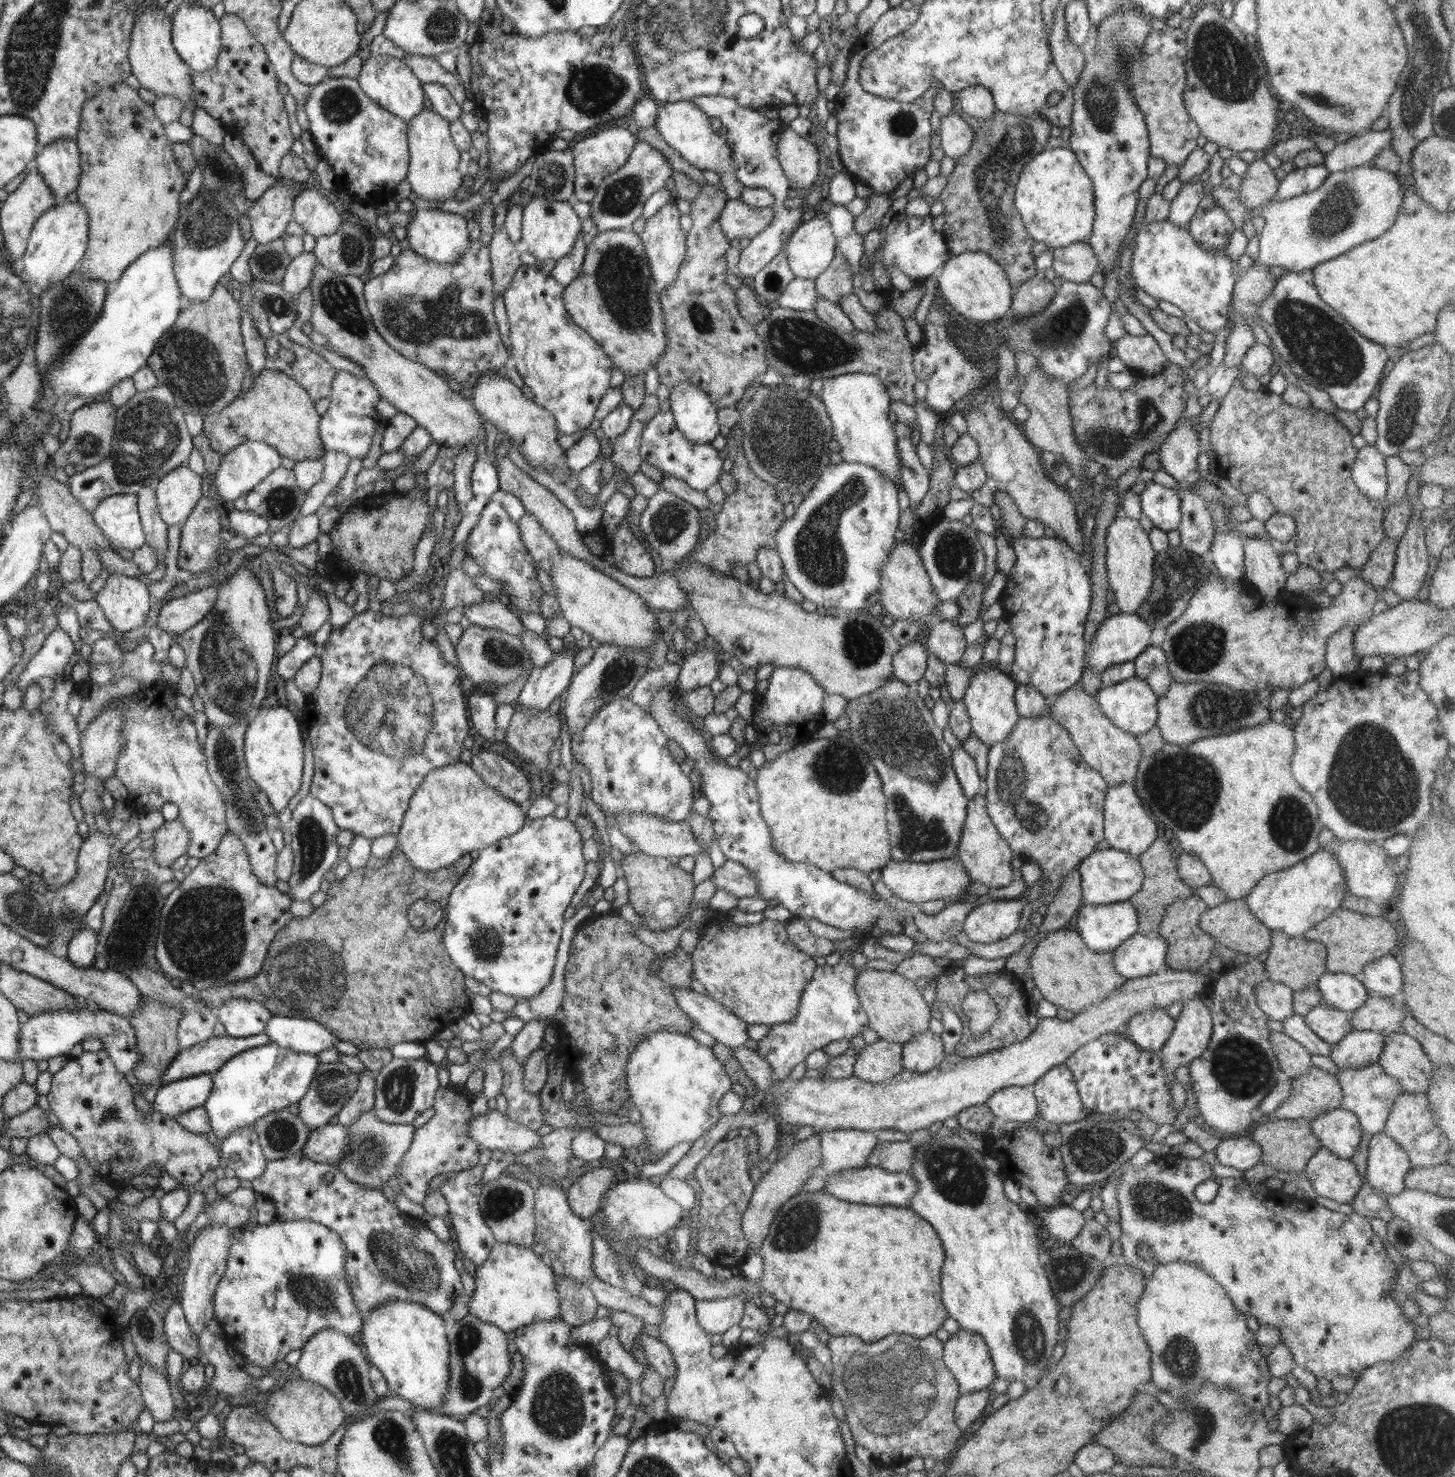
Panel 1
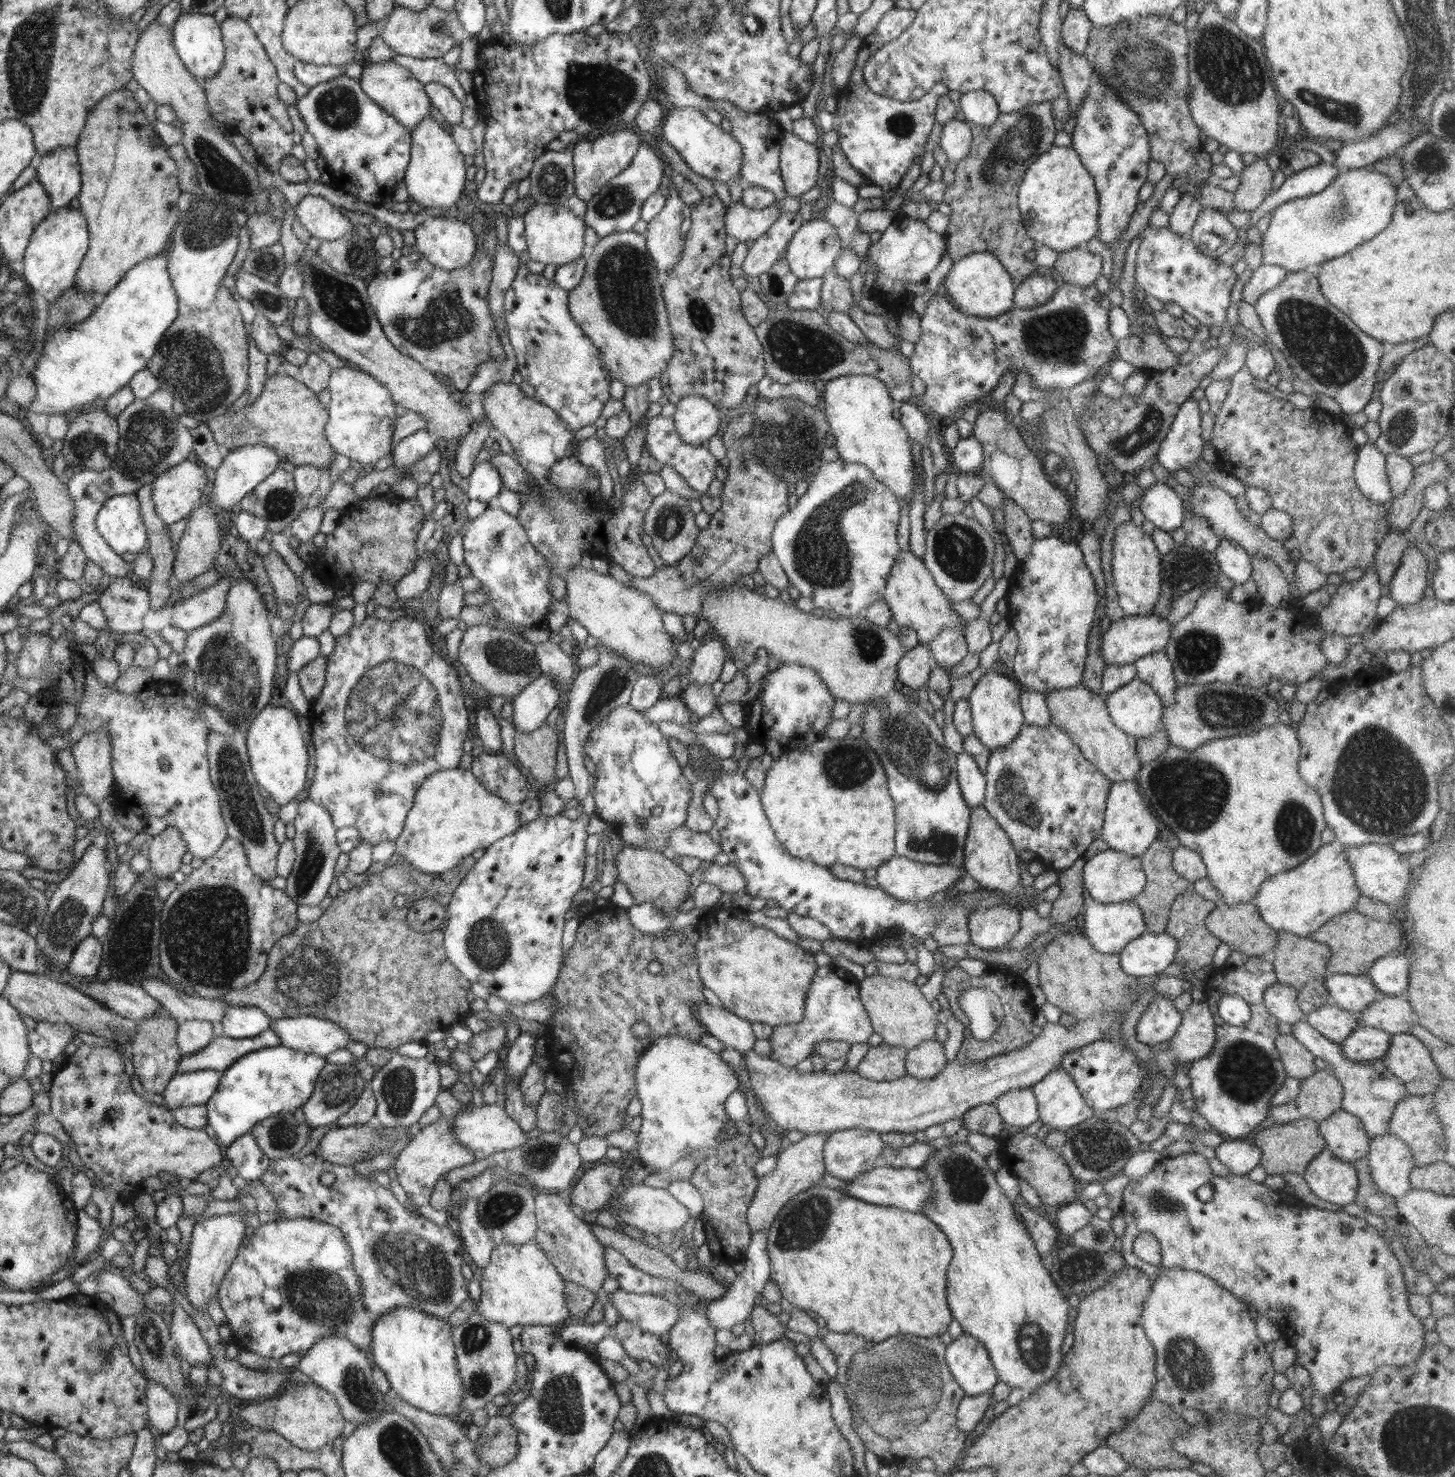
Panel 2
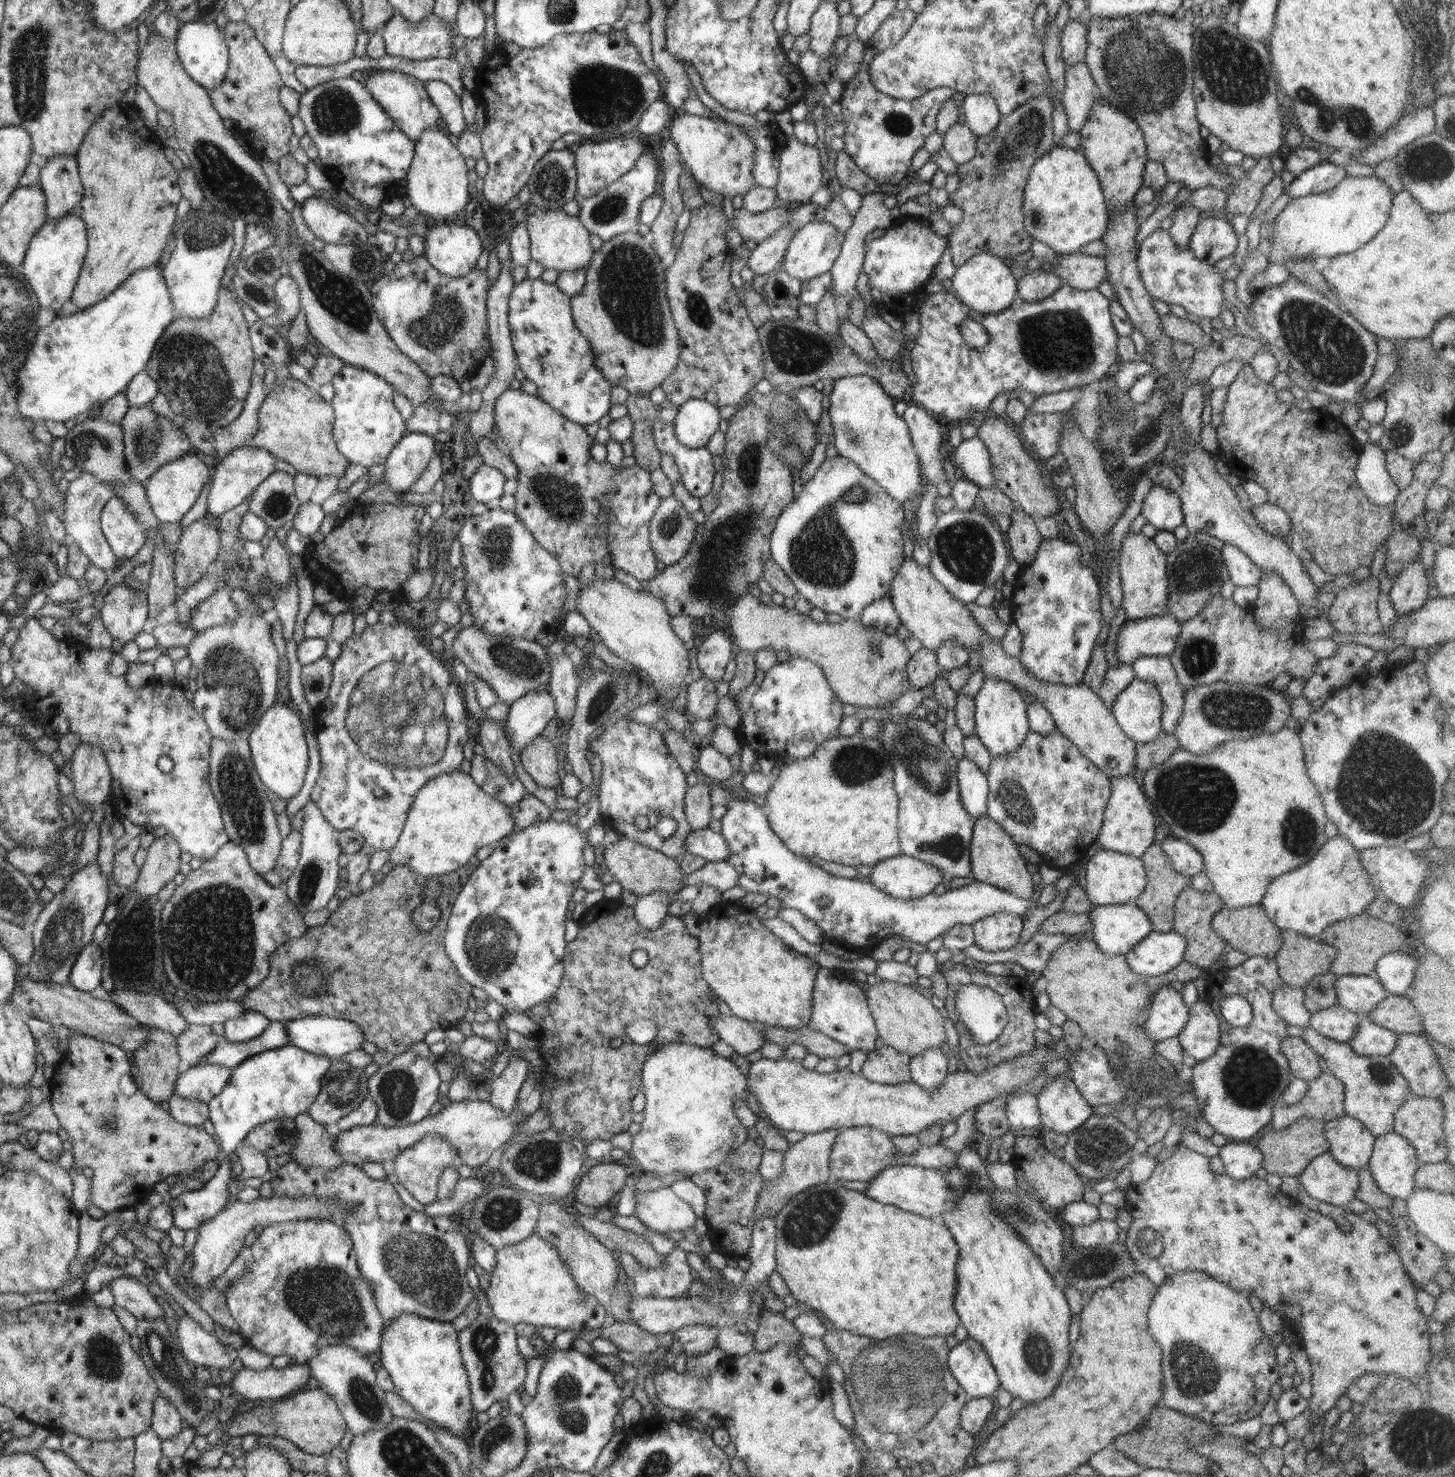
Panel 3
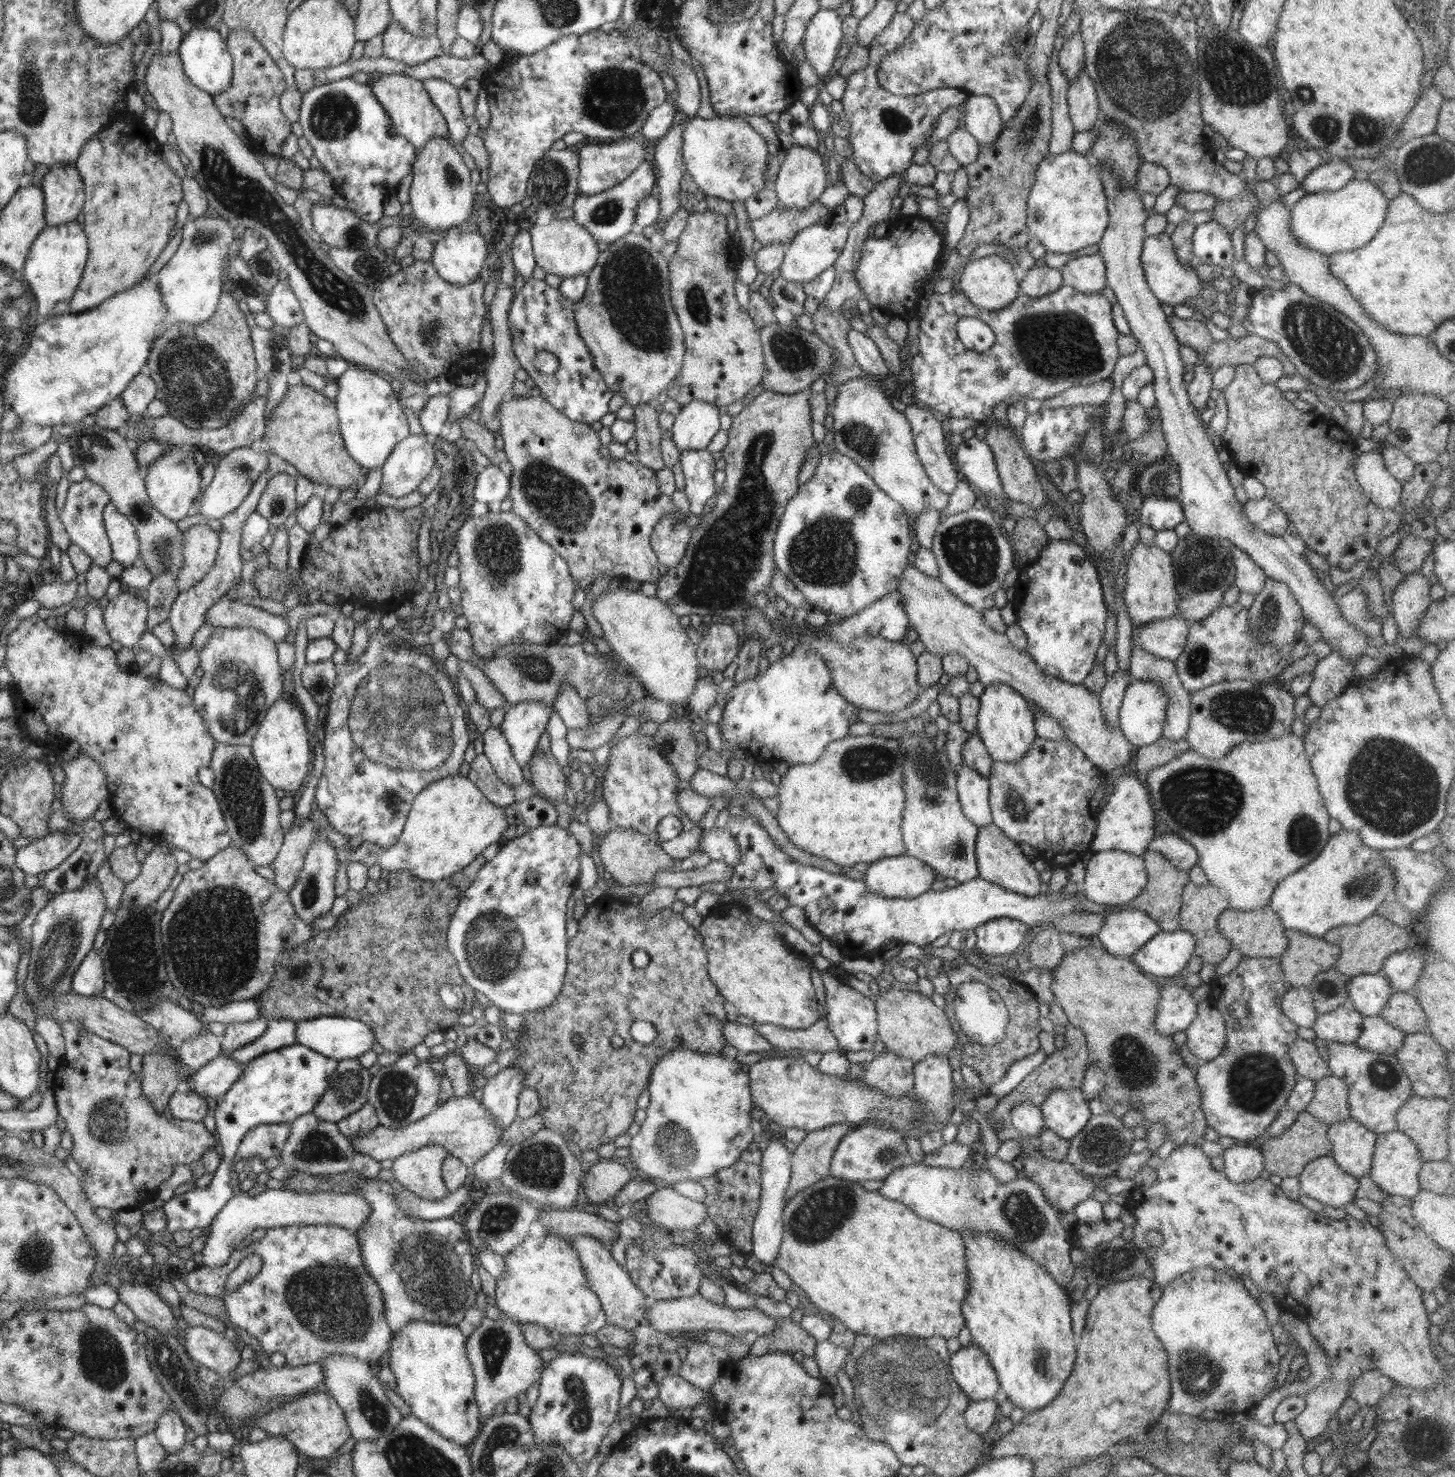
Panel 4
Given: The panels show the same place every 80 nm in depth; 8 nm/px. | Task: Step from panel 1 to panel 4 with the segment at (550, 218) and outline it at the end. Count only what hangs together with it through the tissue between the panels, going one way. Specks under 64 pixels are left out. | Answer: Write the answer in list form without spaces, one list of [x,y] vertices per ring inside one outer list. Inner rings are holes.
[[[552,219],[546,225],[534,224],[529,228],[535,261],[544,272],[562,278],[586,275],[597,263],[599,250],[595,238],[574,219]]]

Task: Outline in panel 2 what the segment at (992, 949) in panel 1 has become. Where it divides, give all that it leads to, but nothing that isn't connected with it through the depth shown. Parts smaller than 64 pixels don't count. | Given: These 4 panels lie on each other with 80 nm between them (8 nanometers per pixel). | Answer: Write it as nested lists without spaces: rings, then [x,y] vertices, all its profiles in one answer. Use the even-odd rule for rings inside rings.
[[[1029,907],[1021,908],[1021,927],[1007,945],[999,946],[997,950],[1020,950],[1037,938],[1039,934],[1048,932],[1053,927],[1051,916],[1041,918],[1037,910]]]

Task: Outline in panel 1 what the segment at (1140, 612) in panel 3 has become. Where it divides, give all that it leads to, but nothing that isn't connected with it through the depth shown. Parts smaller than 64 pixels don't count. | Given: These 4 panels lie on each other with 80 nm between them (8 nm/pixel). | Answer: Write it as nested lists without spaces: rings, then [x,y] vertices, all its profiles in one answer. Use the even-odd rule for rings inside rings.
[[[1125,514],[1113,518],[1105,534],[1105,545],[1109,588],[1114,592],[1120,612],[1135,613],[1150,594],[1157,552],[1152,548],[1148,533],[1139,521]]]

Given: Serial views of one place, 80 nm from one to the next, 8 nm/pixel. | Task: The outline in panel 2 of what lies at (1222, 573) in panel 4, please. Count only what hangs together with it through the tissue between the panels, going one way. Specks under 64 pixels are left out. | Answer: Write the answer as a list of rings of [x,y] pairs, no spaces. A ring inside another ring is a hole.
[[[1177,547],[1172,552],[1161,555],[1161,593],[1153,606],[1152,615],[1167,620],[1169,624],[1182,620],[1195,606],[1196,601],[1213,586],[1220,574],[1220,564],[1215,561],[1213,554],[1192,547]]]

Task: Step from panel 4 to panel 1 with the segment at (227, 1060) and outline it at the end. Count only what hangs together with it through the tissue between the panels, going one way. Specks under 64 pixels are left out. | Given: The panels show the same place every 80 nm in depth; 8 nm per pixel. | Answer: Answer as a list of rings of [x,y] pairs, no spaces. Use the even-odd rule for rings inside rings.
[[[200,1073],[188,1078],[173,1080],[165,1085],[162,1084],[158,1089],[154,1102],[151,1104],[151,1108],[176,1119],[181,1112],[190,1110],[195,1106],[203,1107],[208,1095],[212,1092],[212,1083],[212,1074]]]

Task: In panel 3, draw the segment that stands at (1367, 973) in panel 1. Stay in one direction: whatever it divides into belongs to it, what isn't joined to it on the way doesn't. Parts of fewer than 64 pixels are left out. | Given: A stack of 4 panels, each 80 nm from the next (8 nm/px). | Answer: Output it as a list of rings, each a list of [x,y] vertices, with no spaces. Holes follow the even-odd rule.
[[[1400,950],[1381,956],[1375,966],[1375,976],[1392,995],[1404,995],[1411,987],[1419,961]]]

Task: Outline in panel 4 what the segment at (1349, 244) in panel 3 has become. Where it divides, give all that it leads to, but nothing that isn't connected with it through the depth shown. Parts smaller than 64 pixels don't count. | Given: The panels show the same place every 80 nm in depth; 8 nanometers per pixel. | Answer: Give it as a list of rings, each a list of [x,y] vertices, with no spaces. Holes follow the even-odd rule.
[[[1355,177],[1340,190],[1304,195],[1291,208],[1291,233],[1310,250],[1342,253],[1366,246],[1384,222],[1389,200],[1368,179]]]

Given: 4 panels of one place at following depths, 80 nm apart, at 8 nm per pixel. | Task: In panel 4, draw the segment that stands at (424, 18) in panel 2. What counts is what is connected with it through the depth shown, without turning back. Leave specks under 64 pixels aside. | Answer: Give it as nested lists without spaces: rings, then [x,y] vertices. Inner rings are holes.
[[[394,21],[381,35],[383,55],[408,66],[416,66],[445,54],[437,33],[430,36],[416,36],[407,33],[398,22]]]

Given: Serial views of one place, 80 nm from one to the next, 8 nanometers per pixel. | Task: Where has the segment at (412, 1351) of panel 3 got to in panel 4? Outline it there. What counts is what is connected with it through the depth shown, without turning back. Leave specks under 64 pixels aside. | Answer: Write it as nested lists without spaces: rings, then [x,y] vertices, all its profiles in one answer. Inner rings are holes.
[[[408,1322],[408,1326],[393,1332],[385,1361],[396,1377],[395,1392],[411,1414],[440,1436],[468,1448],[478,1436],[484,1418],[475,1399],[476,1379],[467,1357],[466,1339],[457,1326]]]

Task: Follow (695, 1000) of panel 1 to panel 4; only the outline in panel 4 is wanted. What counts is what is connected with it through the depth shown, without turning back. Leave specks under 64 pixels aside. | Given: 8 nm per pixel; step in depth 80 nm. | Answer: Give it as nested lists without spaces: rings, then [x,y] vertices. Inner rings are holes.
[[[726,1021],[723,1026],[724,1039],[727,1045],[738,1049],[740,1054],[762,1053],[772,1050],[770,1042],[754,1027],[748,1027],[738,1021]]]

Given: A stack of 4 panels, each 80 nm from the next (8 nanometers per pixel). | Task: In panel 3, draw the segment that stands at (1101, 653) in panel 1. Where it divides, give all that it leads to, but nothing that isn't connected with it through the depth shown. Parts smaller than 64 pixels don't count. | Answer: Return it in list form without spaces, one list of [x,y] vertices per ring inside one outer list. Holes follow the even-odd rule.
[[[1168,614],[1138,620],[1126,618],[1116,636],[1118,664],[1131,665],[1139,656],[1169,657],[1180,631],[1180,621]]]

